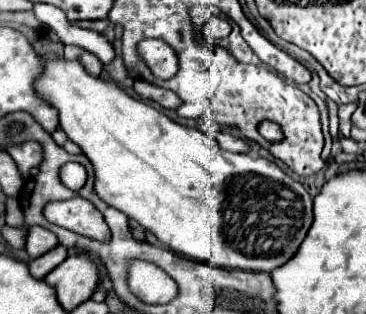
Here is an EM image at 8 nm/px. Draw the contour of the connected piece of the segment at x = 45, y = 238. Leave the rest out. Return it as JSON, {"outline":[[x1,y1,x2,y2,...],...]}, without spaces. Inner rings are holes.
{"outline":[[40,226,28,227,26,229,26,253,30,255,30,259,40,257,42,253,48,253,50,249,54,249,54,245,58,243,56,235,52,231]]}

